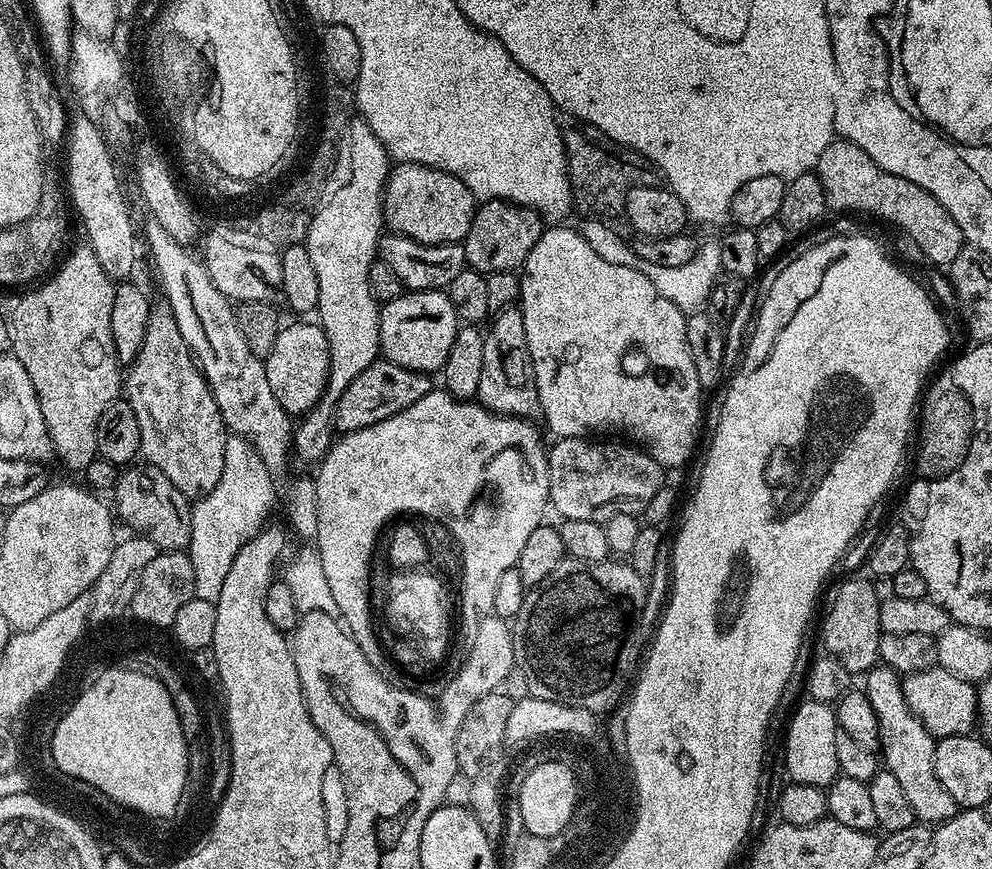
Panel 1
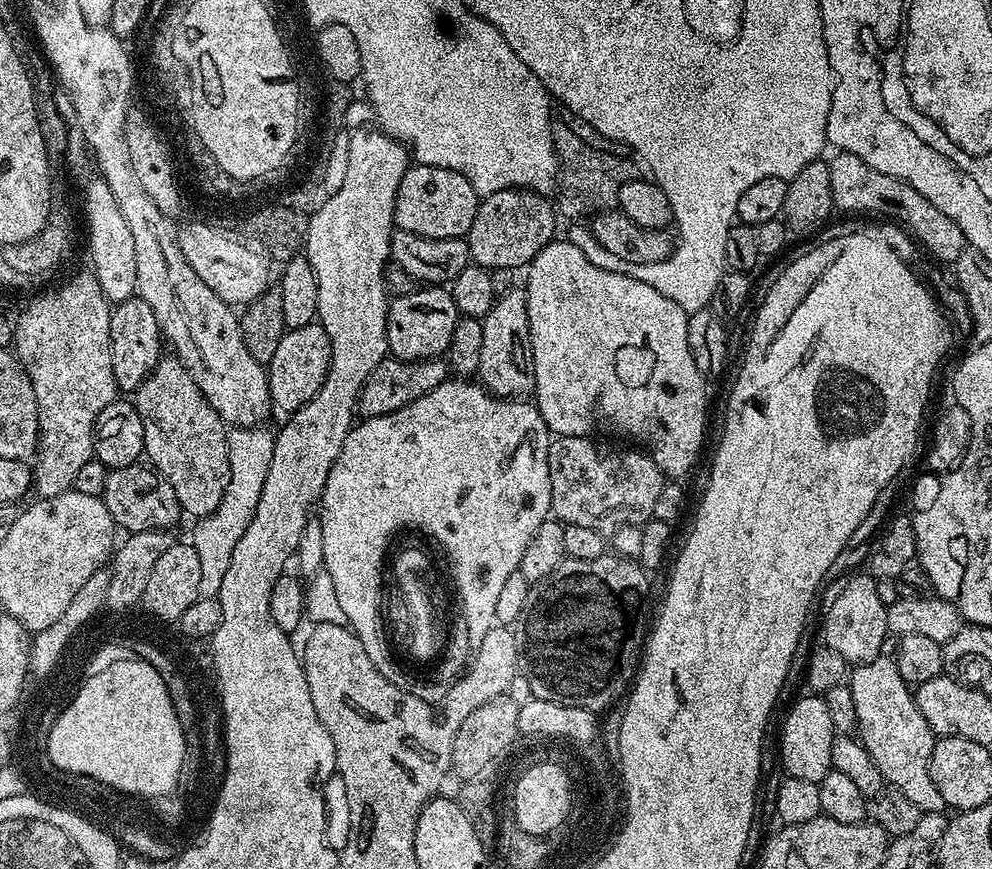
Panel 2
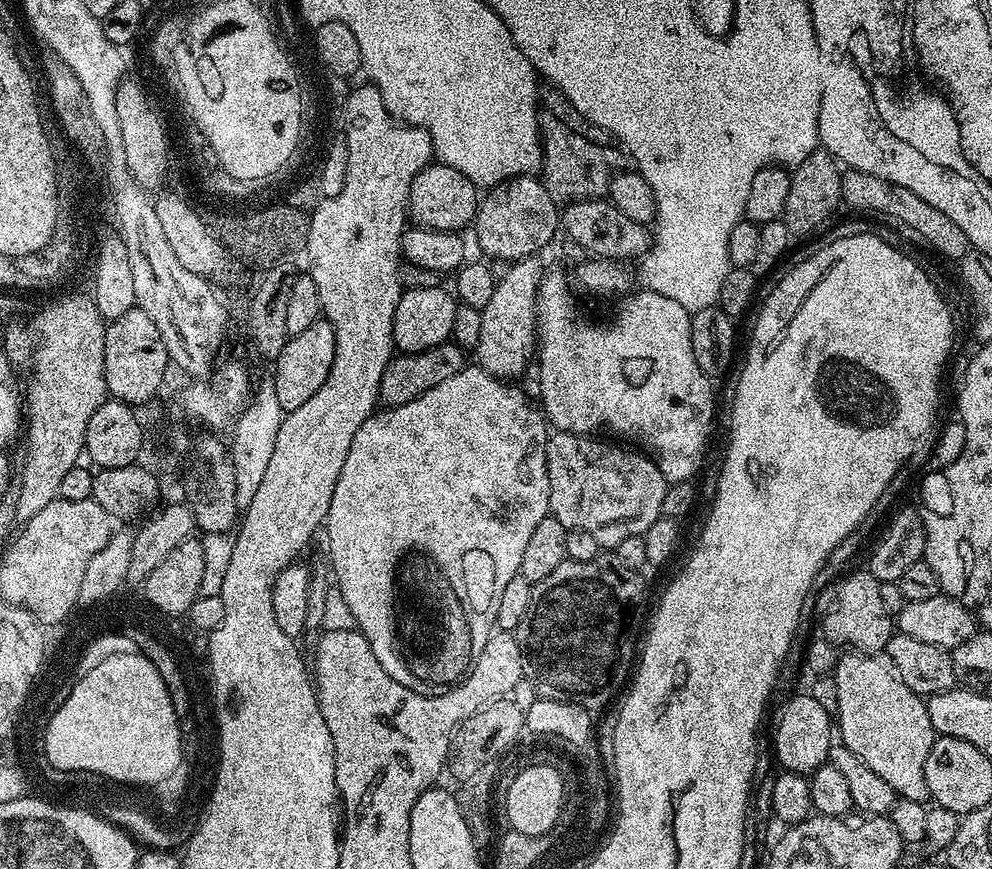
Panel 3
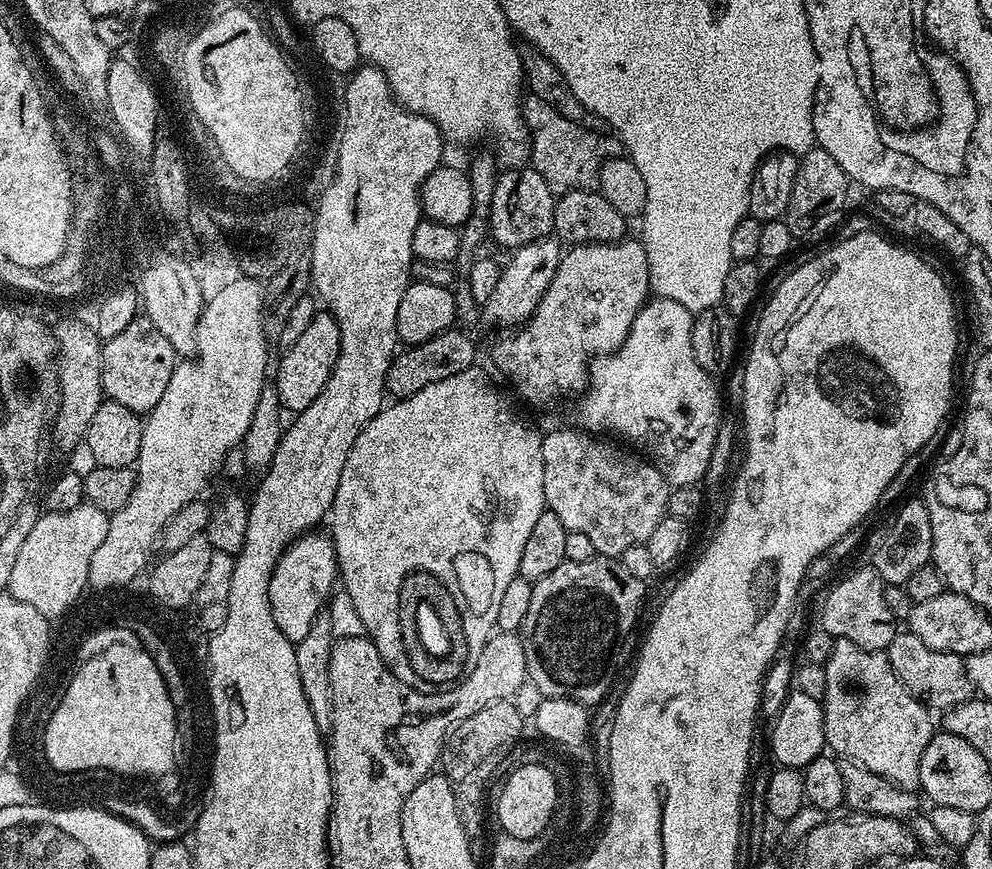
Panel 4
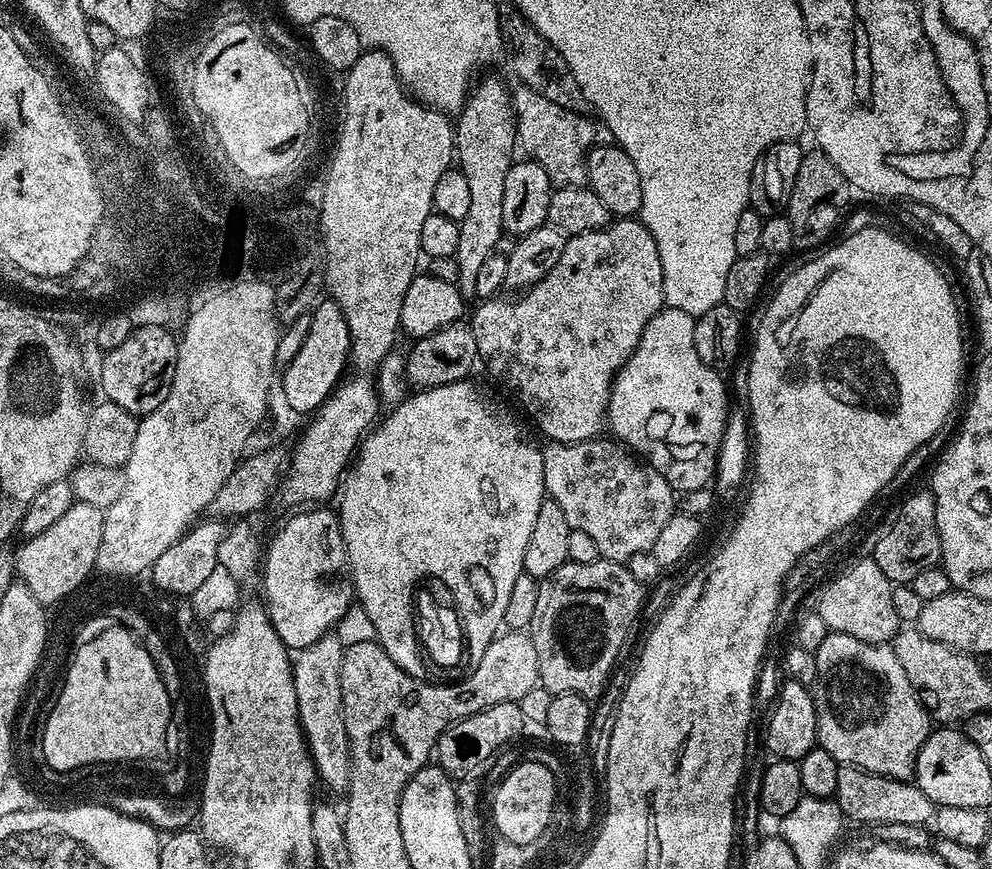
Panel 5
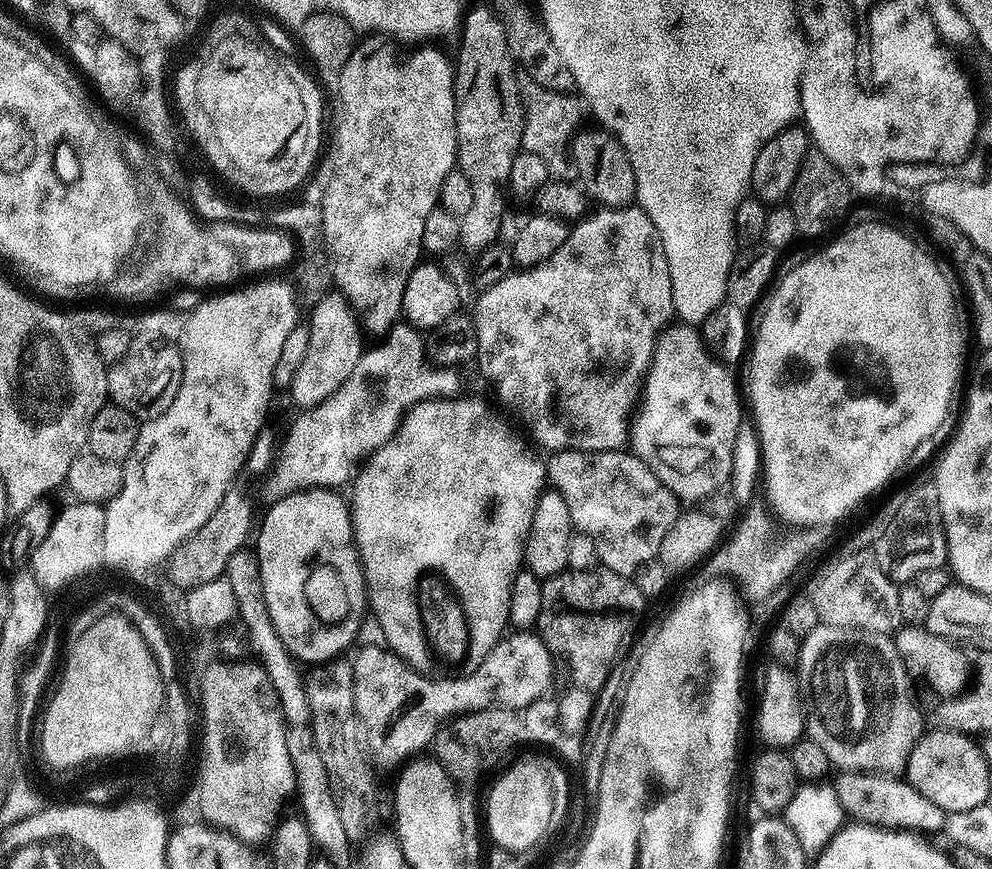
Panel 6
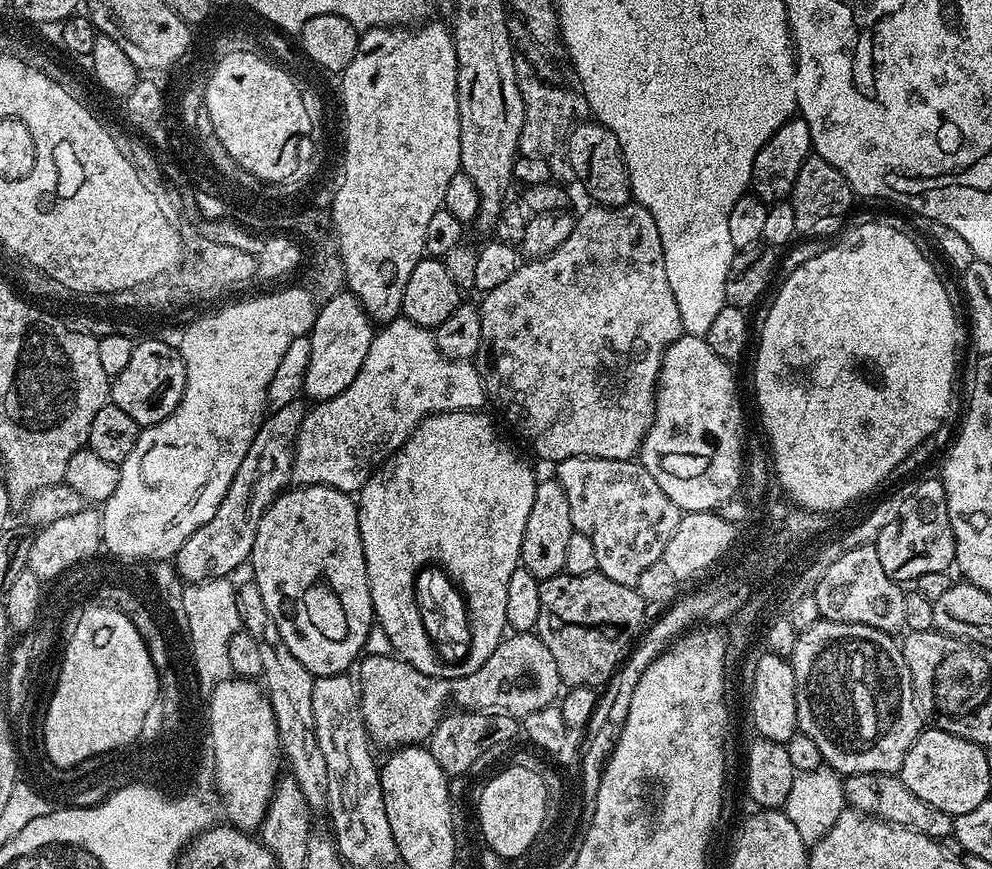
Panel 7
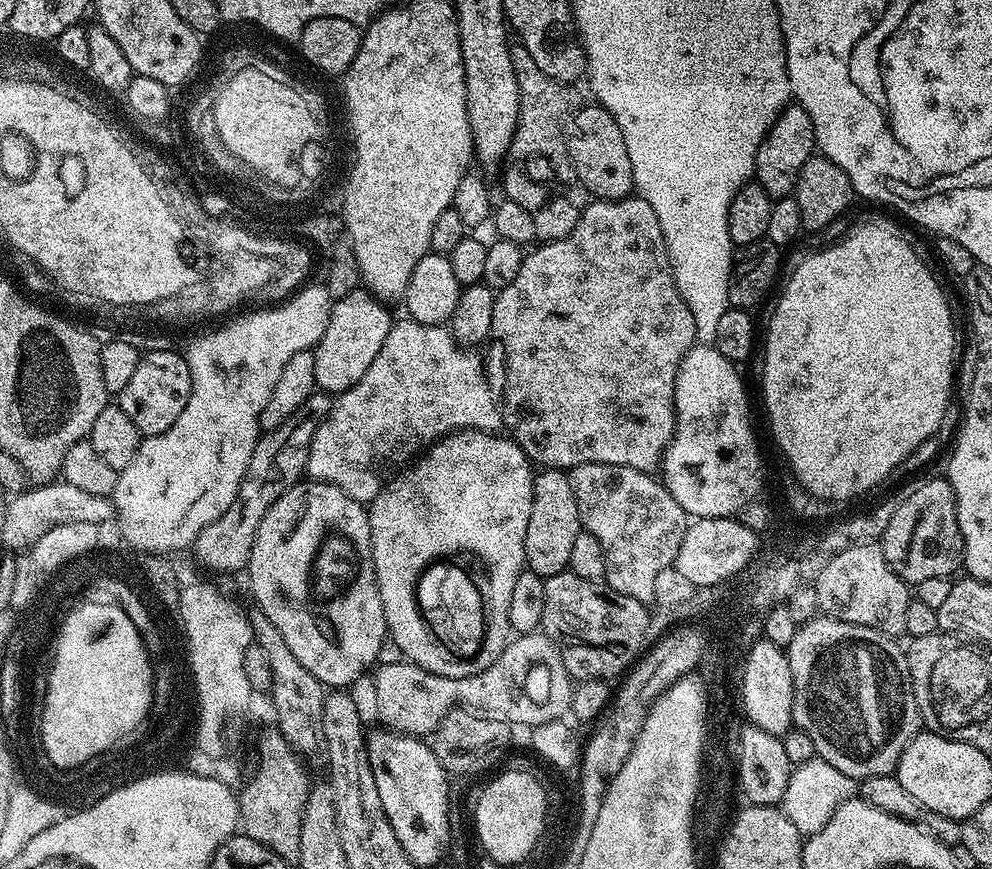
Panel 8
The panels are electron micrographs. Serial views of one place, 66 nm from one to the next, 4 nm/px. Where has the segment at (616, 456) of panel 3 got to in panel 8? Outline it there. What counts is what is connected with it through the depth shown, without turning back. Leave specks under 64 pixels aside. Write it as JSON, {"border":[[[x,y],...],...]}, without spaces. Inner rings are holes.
{"border":[[[586,462],[585,464],[574,466],[568,472],[568,477],[570,478],[570,486],[574,486],[574,498],[578,502],[580,527],[583,531],[594,534],[594,538],[598,538],[598,543],[602,546],[602,554],[604,555],[604,580],[607,587],[613,588],[618,594],[626,594],[630,598],[636,598],[638,602],[642,602],[645,606],[651,605],[654,600],[654,578],[657,577],[660,570],[665,570],[667,567],[676,563],[678,546],[682,542],[684,529],[690,520],[688,513],[682,510],[682,506],[678,506],[678,502],[674,502],[670,490],[665,488],[657,477],[655,480],[655,475],[652,472],[643,472],[630,466],[614,466],[613,464],[603,464],[602,462]]]}

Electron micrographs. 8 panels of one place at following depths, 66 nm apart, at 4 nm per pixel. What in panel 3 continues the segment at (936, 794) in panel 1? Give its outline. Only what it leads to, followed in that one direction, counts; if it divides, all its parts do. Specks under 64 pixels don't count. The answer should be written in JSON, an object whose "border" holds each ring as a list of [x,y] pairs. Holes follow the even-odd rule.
{"border":[[[849,651],[844,655],[837,659],[834,673],[834,724],[839,739],[858,754],[878,778],[883,778],[900,800],[924,804],[929,799],[926,754],[930,754],[930,746],[934,746],[937,738],[927,703],[902,682],[898,666],[894,666],[886,654]]]}

